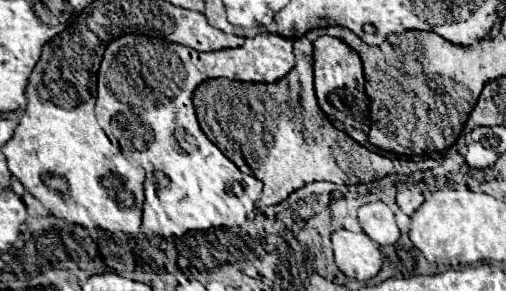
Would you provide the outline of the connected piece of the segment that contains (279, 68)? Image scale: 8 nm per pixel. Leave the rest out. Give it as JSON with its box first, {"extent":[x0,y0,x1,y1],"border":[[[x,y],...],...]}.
{"extent":[97,33,295,237],"border":[[[259,33],[251,39],[245,39],[245,45],[235,49],[221,49],[211,53],[199,53],[195,49],[169,43],[165,39],[153,43],[151,37],[145,35],[121,35],[113,39],[103,53],[103,61],[99,67],[99,79],[97,79],[97,121],[103,127],[103,131],[119,141],[121,153],[125,157],[131,157],[143,165],[147,171],[147,179],[144,182],[145,201],[143,204],[141,233],[147,237],[159,235],[159,237],[173,237],[183,235],[185,231],[205,231],[211,227],[235,227],[235,195],[231,191],[231,185],[221,179],[211,179],[213,175],[205,173],[205,161],[203,157],[195,153],[187,153],[175,139],[175,101],[191,101],[191,95],[195,87],[207,79],[227,77],[237,81],[253,81],[253,83],[275,83],[277,79],[285,77],[295,63],[293,57],[293,39],[281,37],[275,33]]]}

